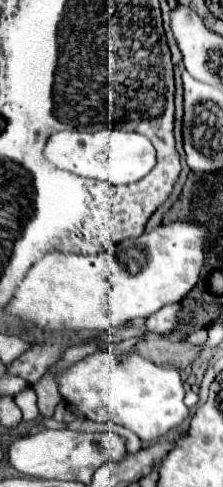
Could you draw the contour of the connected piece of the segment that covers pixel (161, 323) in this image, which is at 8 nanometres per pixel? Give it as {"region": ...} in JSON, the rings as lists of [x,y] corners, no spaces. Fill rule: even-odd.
{"region":[[[170,304],[170,306],[160,308],[158,312],[154,312],[152,316],[146,318],[146,328],[154,334],[166,334],[166,332],[174,330],[178,324],[178,318],[176,318],[178,310],[180,310],[180,304]]]}

